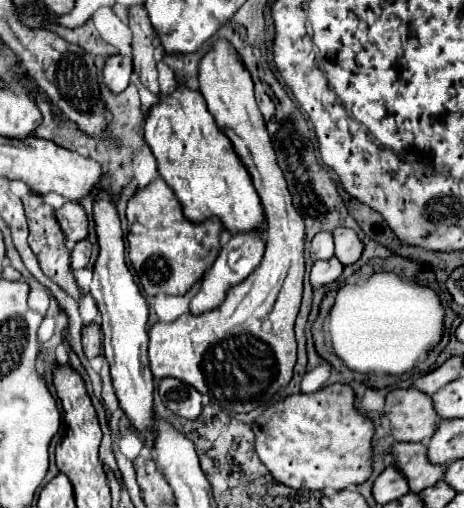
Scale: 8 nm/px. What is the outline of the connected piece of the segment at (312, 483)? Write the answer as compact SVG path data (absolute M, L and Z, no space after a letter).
M332 384L314 394L292 394L272 404L252 422L256 434L256 454L276 482L304 490L346 490L372 476L374 470L374 422L356 408L356 394L348 384Z

